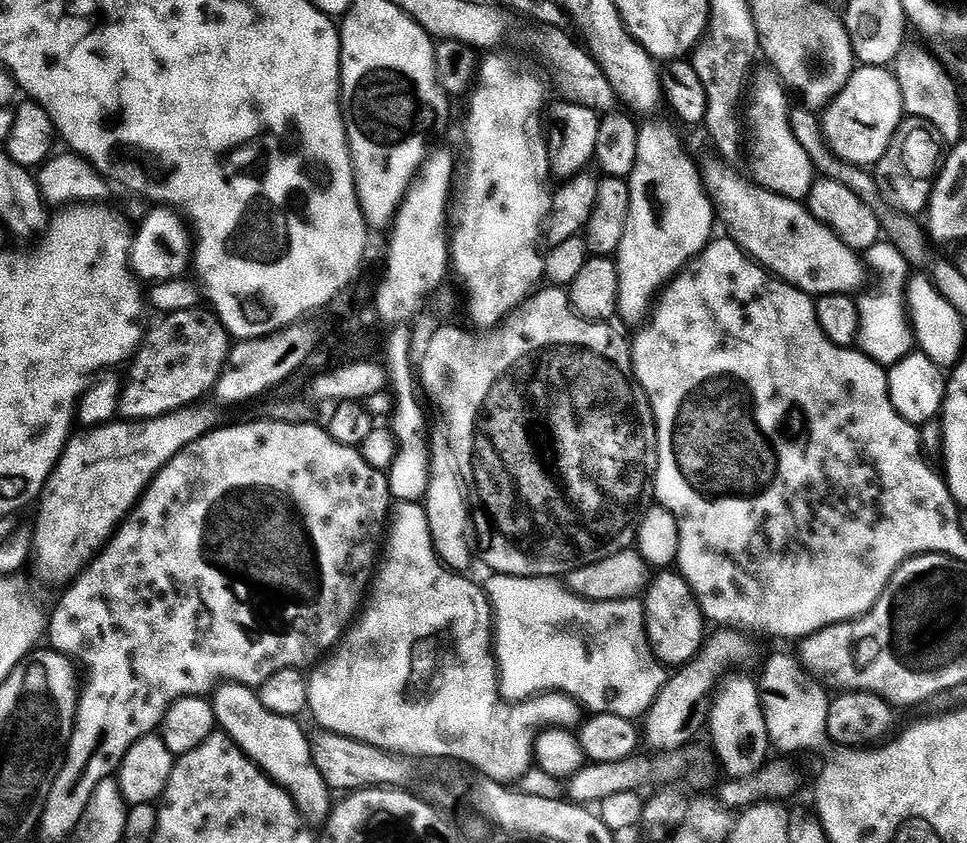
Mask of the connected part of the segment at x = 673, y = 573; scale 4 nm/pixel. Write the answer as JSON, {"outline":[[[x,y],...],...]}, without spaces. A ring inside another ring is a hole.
{"outline":[[[664,570],[660,576],[651,581],[646,595],[643,597],[644,625],[648,631],[648,641],[652,647],[653,654],[660,659],[665,666],[683,666],[692,663],[701,655],[705,647],[704,624],[706,617],[692,593],[684,577],[676,570]]]}

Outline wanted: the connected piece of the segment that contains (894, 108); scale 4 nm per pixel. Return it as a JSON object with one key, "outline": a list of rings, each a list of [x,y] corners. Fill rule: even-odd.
{"outline":[[[860,66],[852,73],[848,85],[837,94],[823,113],[823,133],[826,137],[832,132],[826,139],[828,144],[836,140],[831,149],[834,152],[840,148],[837,157],[844,152],[841,160],[848,156],[849,164],[874,166],[886,154],[892,144],[892,137],[900,131],[905,116],[903,94],[895,73],[888,68]]]}

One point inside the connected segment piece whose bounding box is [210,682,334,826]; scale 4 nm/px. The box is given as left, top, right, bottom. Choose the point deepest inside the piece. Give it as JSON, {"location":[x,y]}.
{"location":[275,743]}

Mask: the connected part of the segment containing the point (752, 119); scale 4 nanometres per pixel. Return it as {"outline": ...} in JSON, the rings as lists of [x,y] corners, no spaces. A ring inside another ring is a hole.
{"outline":[[[770,66],[763,67],[757,67],[751,75],[744,106],[746,146],[750,148],[750,162],[754,170],[752,176],[755,183],[771,192],[791,200],[803,201],[815,184],[816,169],[791,128],[792,104],[788,100],[790,96],[783,80]]]}

